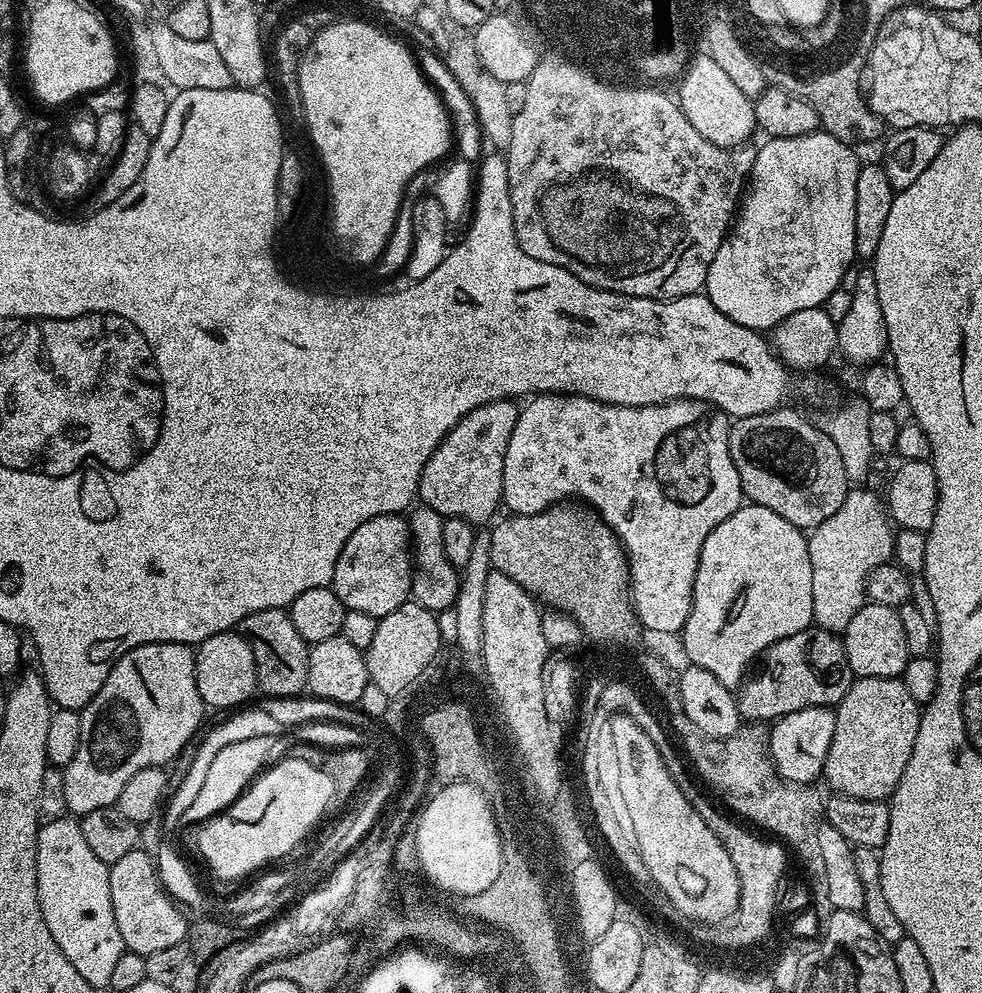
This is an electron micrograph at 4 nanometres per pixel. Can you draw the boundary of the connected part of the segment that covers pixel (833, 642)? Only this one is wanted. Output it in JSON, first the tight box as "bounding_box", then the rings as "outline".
{"bounding_box":[738,632,853,716],"outline":[[[820,632],[818,638],[820,640],[815,640],[812,637],[812,634],[801,634],[798,636],[791,636],[790,638],[782,638],[778,642],[774,642],[770,647],[768,647],[768,651],[766,653],[766,659],[768,659],[768,672],[764,672],[761,674],[757,680],[749,679],[747,684],[744,687],[741,687],[738,692],[738,703],[740,706],[741,713],[748,714],[748,712],[753,712],[756,716],[764,716],[767,712],[772,712],[776,708],[776,704],[780,709],[778,710],[780,716],[785,716],[786,714],[790,714],[797,708],[805,708],[806,706],[822,706],[823,708],[827,708],[829,706],[835,706],[839,704],[840,699],[845,696],[850,690],[850,686],[853,682],[852,671],[850,670],[850,662],[846,662],[846,650],[844,649],[843,639],[839,635],[833,634],[831,632]]]}

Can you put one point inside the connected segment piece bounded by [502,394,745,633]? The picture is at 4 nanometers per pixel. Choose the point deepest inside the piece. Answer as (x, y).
(661, 476)

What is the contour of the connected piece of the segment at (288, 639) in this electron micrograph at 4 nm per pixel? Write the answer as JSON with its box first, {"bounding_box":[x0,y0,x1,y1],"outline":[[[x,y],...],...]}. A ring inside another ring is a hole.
{"bounding_box":[238,608,310,697],"outline":[[[271,608],[246,614],[246,618],[242,618],[238,625],[238,631],[250,646],[250,654],[254,654],[256,686],[261,693],[264,692],[265,697],[299,696],[307,689],[310,645],[294,627],[291,611]]]}

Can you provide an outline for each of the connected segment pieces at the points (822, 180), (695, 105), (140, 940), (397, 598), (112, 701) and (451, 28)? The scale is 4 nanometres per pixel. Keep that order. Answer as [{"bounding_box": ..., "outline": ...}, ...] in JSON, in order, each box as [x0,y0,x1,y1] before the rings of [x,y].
[{"bounding_box":[704,130,862,334],"outline":[[[817,130],[810,134],[802,134],[798,138],[768,138],[763,141],[764,145],[756,148],[756,157],[752,174],[746,181],[746,187],[742,193],[742,199],[738,205],[738,211],[729,227],[728,235],[718,246],[718,254],[714,254],[714,262],[710,262],[710,270],[706,274],[704,288],[710,302],[726,314],[738,326],[753,328],[761,334],[767,333],[783,322],[784,319],[795,314],[798,310],[807,310],[810,307],[821,307],[830,298],[830,294],[836,288],[845,283],[844,275],[848,272],[852,260],[857,259],[856,243],[854,242],[854,186],[858,182],[858,174],[862,167],[861,161],[856,161],[856,156],[851,152],[845,141],[834,138],[829,132]]]},{"bounding_box":[678,54,757,148],"outline":[[[700,54],[700,57],[693,59],[691,63],[684,68],[679,77],[680,96],[678,103],[680,108],[686,114],[690,126],[702,134],[710,142],[714,142],[723,148],[735,148],[749,139],[751,132],[757,131],[753,101],[749,100],[734,82],[730,82],[730,77],[723,72],[707,54]]]},{"bounding_box":[108,850,189,957],"outline":[[[137,850],[118,858],[108,870],[110,874],[110,902],[114,902],[114,922],[118,922],[118,934],[129,952],[146,957],[154,950],[166,950],[174,942],[182,942],[188,933],[189,921],[184,920],[181,905],[169,896],[159,880],[156,862],[151,855]]]},{"bounding_box":[330,515,412,618],"outline":[[[403,515],[379,516],[362,522],[342,546],[338,566],[330,585],[345,609],[362,610],[377,618],[398,610],[409,603],[412,590],[412,550],[408,534],[408,521]]]},{"bounding_box":[62,644,206,818],"outline":[[[143,644],[120,656],[108,672],[106,682],[102,682],[102,690],[94,694],[85,708],[79,709],[78,750],[74,750],[74,758],[62,768],[68,812],[83,818],[90,810],[113,807],[118,794],[122,794],[122,786],[126,786],[138,770],[168,766],[188,743],[193,743],[192,735],[201,731],[204,712],[206,705],[198,694],[196,681],[196,658],[189,645]]]},{"bounding_box":[426,15,514,150],"outline":[[[441,15],[426,34],[428,40],[431,40],[429,43],[433,51],[454,74],[454,78],[462,86],[464,92],[470,96],[472,107],[476,111],[476,122],[482,130],[483,139],[496,147],[493,149],[506,150],[510,144],[514,114],[507,105],[505,85],[481,66],[476,45],[470,41],[467,29],[458,26],[453,19]]]}]

